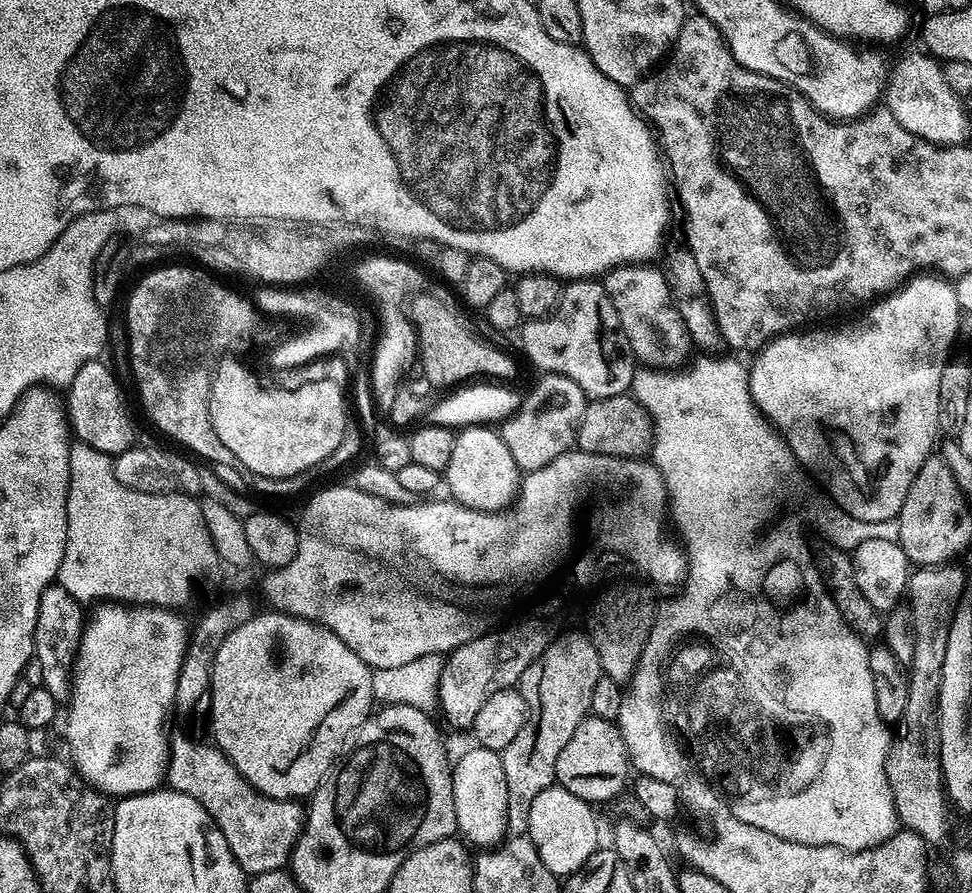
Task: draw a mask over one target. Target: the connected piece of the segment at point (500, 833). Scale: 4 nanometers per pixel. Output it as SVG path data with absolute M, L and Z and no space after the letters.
M479 746L471 747L466 749L457 760L455 757L452 764L454 814L459 835L469 845L477 844L477 849L488 850L499 845L508 830L506 770L502 770L502 758L499 752Z

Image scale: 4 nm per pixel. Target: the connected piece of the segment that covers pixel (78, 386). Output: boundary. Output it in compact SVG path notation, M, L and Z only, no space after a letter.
M103 359L91 360L74 374L74 382L66 389L66 411L68 423L75 439L81 444L94 446L110 457L116 457L137 443L132 420L128 417L129 405L116 390L114 378L117 373L104 365Z

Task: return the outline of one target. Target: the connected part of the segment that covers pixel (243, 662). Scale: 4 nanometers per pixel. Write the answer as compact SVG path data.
M267 610L268 612L257 611L242 626L238 626L218 646L218 654L210 660L210 691L212 694L212 707L210 709L210 721L212 720L212 736L215 747L230 758L230 762L248 779L254 787L262 794L273 796L279 800L299 801L300 796L311 797L316 787L324 781L324 777L337 767L346 745L351 741L357 728L362 727L368 717L374 711L372 698L372 674L373 669L369 668L338 634L334 634L326 626L314 623L313 620L303 620L297 616L287 616L284 612Z

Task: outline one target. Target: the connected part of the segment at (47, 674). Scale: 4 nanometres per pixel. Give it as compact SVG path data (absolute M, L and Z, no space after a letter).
M55 582L42 590L42 598L38 598L38 618L32 635L34 664L40 667L39 683L57 702L67 701L70 695L70 673L86 623L86 612L80 608L83 608L81 601L75 600L62 585Z

